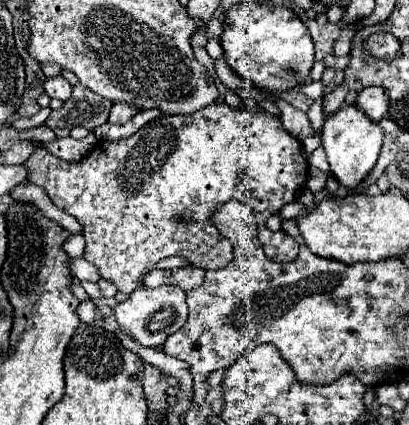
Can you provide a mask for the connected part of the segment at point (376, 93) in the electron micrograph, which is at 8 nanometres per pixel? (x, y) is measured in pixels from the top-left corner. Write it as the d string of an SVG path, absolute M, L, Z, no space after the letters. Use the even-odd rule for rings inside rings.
M370 86L360 90L356 104L366 112L368 118L380 122L388 114L388 92L382 86Z

